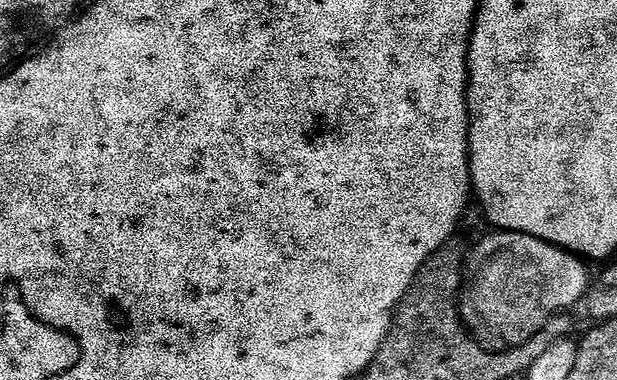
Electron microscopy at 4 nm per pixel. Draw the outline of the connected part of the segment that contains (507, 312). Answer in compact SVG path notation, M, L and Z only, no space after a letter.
M495 230L471 252L465 264L463 291L459 297L459 314L472 338L490 352L507 352L532 340L555 316L566 313L586 297L589 287L588 265L574 252L567 252L544 240L520 232Z

